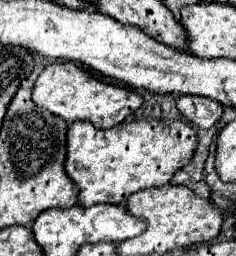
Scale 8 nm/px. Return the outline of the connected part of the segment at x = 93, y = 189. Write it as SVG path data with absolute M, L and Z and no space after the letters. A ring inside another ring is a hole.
M129 119L123 121L121 125L113 127L113 129L97 129L87 121L77 121L69 127L67 131L67 161L65 161L65 169L67 175L79 185L81 193L79 193L79 205L91 207L97 203L125 203L129 199L129 195L147 189L147 187L161 187L165 183L169 183L173 179L173 175L183 169L187 163L191 163L193 153L199 145L197 141L197 131L193 127L189 127L185 121L177 119L177 131L173 129L175 121L171 119Z

